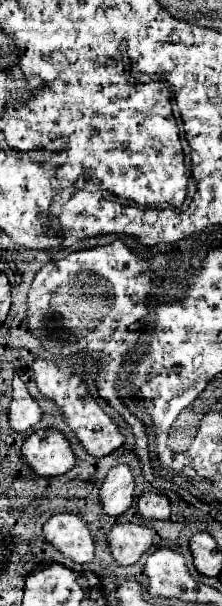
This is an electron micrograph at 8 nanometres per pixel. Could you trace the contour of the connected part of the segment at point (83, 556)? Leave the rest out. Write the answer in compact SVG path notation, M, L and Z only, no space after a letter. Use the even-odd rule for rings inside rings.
M74 512L54 514L44 524L44 538L74 562L86 564L94 560L96 546L88 522L80 514Z

